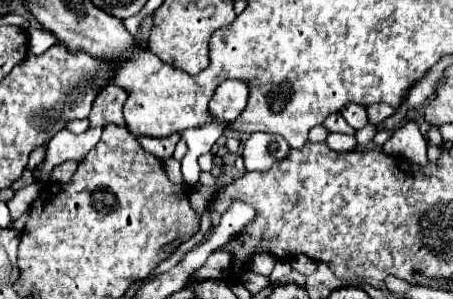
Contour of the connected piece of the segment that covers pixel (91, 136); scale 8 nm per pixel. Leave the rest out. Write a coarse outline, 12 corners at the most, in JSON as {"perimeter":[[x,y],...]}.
{"perimeter":[[101,127],[81,135],[59,131],[47,143],[41,183],[63,161],[81,161],[101,139]]}

